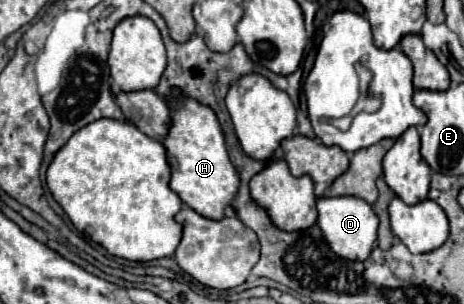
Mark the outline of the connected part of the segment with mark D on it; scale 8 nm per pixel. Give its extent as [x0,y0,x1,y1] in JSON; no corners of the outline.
[318,196,378,262]

